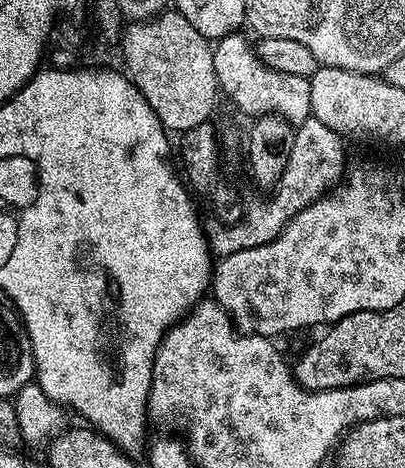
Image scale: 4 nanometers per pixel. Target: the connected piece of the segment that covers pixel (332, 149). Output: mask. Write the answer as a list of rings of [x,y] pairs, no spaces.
[[[313,115],[303,125],[297,126],[288,167],[284,167],[284,175],[273,189],[272,195],[267,196],[270,198],[266,202],[247,200],[242,218],[234,225],[214,223],[214,226],[206,229],[211,254],[221,259],[236,255],[236,251],[272,243],[272,239],[278,237],[296,214],[304,211],[304,207],[311,205],[343,180],[348,164],[346,165],[346,149],[342,145],[345,145],[343,138],[336,131],[324,127],[324,123],[320,123]]]

